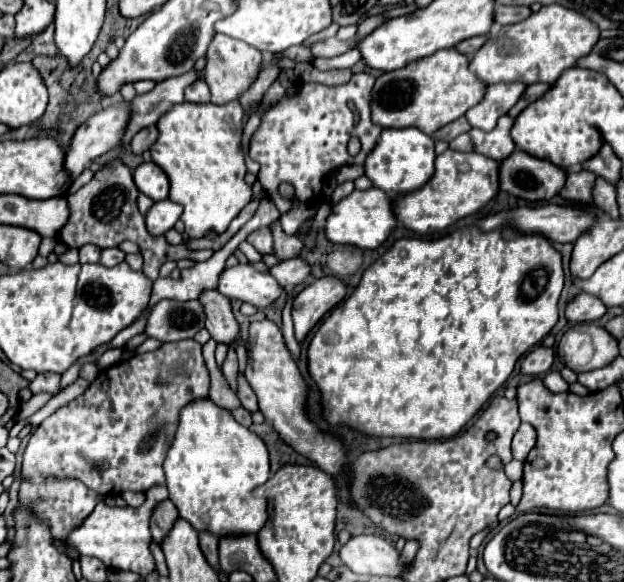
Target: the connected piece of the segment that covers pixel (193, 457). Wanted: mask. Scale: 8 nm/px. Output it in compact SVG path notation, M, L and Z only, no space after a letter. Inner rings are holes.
M198 397L182 407L174 439L166 449L164 473L170 499L174 501L180 517L194 525L198 531L208 529L218 537L232 533L258 533L262 523L268 519L266 503L252 497L252 489L266 483L270 477L266 445L254 431L242 427L228 409L218 407L210 397Z

